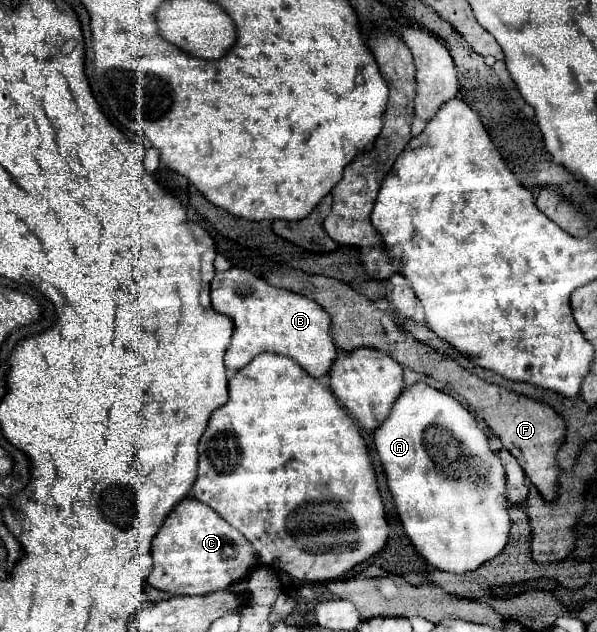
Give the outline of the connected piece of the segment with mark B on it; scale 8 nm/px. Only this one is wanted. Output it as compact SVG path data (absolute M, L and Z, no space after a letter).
M233 267L225 273L215 273L211 281L211 305L217 313L225 313L235 321L235 331L225 351L227 369L239 371L255 355L269 351L291 357L311 377L321 377L337 357L337 347L329 333L331 319L321 305L305 295L273 287L245 269Z

